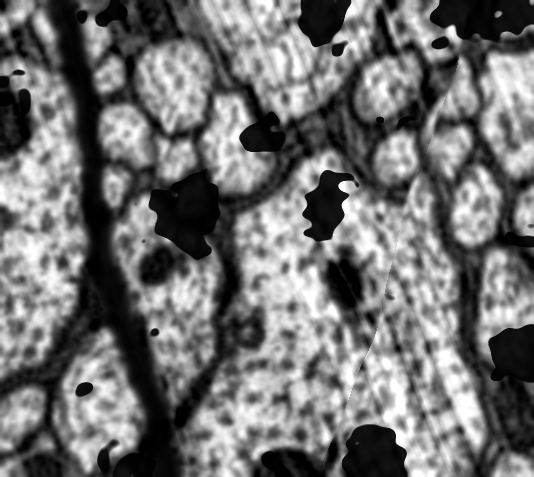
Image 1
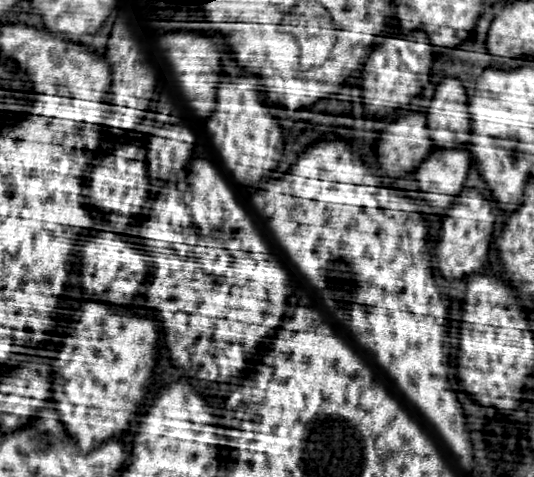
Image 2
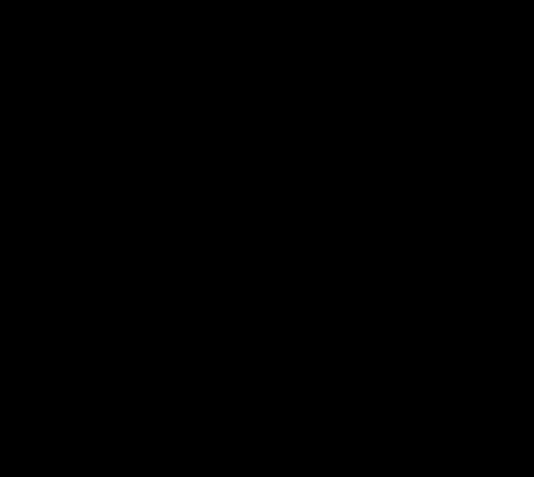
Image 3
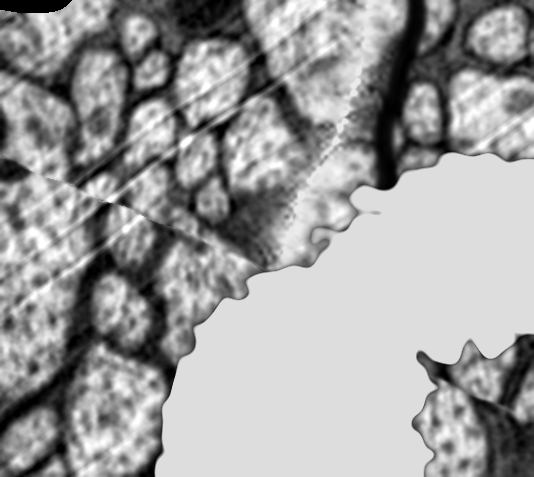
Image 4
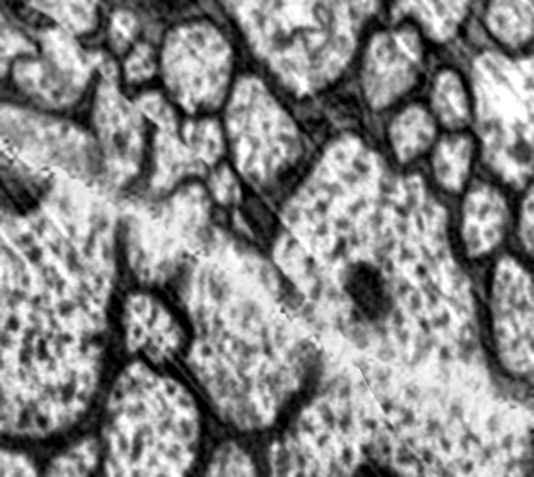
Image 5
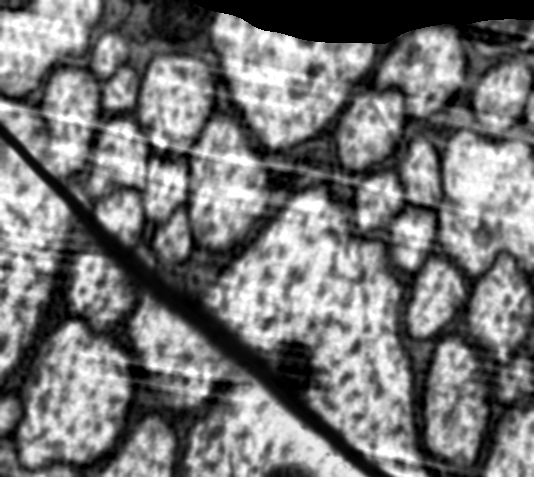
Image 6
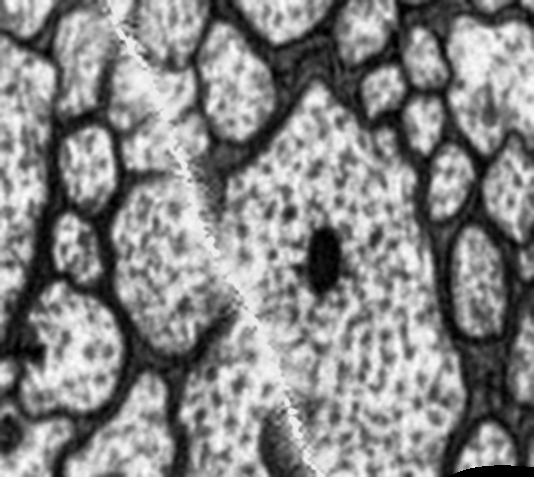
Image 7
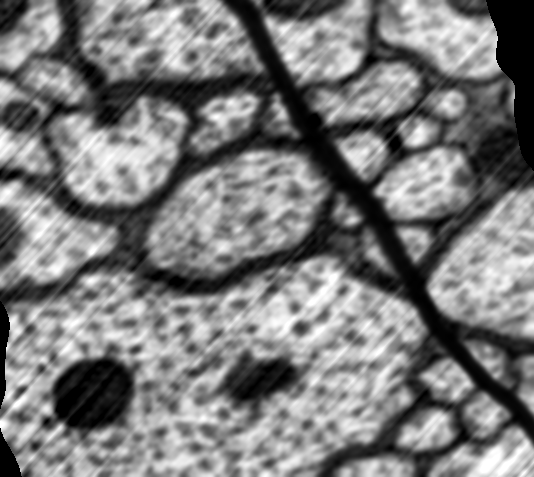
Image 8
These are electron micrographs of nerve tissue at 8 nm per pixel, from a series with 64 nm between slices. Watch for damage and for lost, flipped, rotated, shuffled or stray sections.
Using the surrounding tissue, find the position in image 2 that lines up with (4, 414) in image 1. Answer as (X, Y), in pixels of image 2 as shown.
(7, 390)

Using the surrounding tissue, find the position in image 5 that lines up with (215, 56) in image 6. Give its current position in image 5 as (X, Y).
(228, 16)

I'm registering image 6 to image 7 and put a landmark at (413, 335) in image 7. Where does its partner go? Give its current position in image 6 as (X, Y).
(384, 451)

